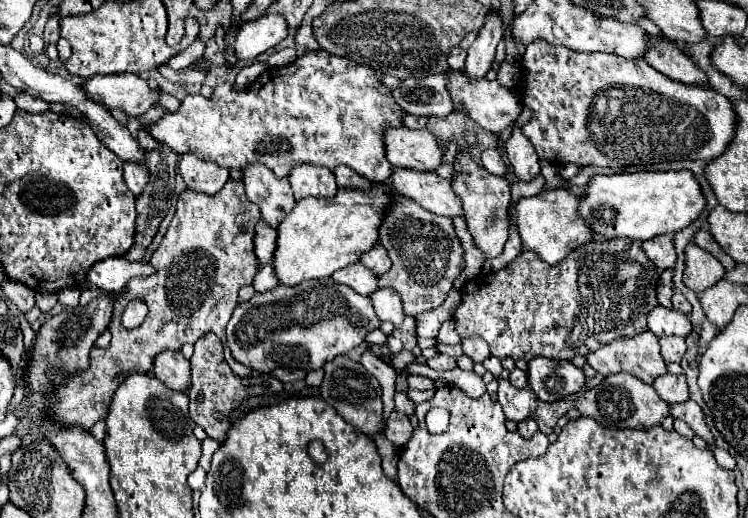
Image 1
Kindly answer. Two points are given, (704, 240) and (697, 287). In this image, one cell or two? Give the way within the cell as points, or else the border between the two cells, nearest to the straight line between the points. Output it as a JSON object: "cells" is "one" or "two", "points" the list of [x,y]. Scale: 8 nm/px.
{"cells":"two","points":[[693,242],[700,249],[708,251],[708,253],[716,257],[727,270]]}

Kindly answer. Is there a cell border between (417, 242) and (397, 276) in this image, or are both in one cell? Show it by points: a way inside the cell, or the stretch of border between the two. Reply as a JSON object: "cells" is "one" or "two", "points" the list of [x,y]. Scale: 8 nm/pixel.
{"cells":"one","points":[[403,260]]}

